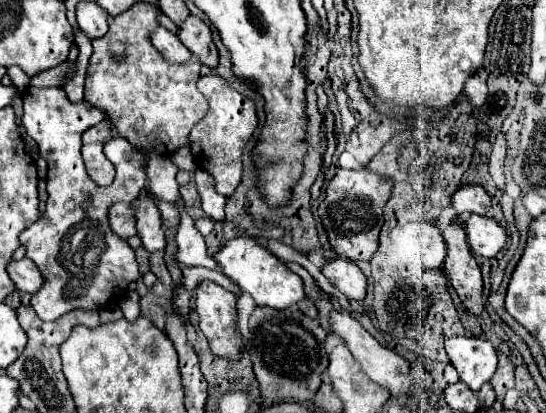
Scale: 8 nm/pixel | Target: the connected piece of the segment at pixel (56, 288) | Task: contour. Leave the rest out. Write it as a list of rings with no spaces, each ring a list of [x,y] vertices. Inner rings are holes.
[[[28,87],[24,91],[24,115],[22,115],[22,125],[26,127],[26,133],[38,143],[40,153],[48,161],[48,201],[46,201],[46,211],[44,215],[38,217],[28,229],[22,231],[20,243],[26,247],[26,257],[32,259],[40,273],[42,273],[42,287],[38,293],[32,295],[30,307],[36,311],[36,315],[42,321],[54,321],[60,315],[74,311],[74,309],[106,309],[112,305],[112,301],[120,299],[124,291],[128,289],[130,283],[134,283],[140,273],[138,273],[138,263],[134,257],[134,249],[124,239],[118,239],[108,225],[108,209],[112,203],[118,201],[134,201],[142,187],[146,185],[146,161],[144,155],[132,147],[126,139],[122,137],[112,137],[106,145],[108,159],[116,167],[116,179],[108,187],[96,185],[92,179],[88,179],[88,173],[82,163],[80,155],[80,137],[86,129],[106,121],[106,113],[92,107],[88,101],[80,103],[70,103],[66,93],[60,87]]]

